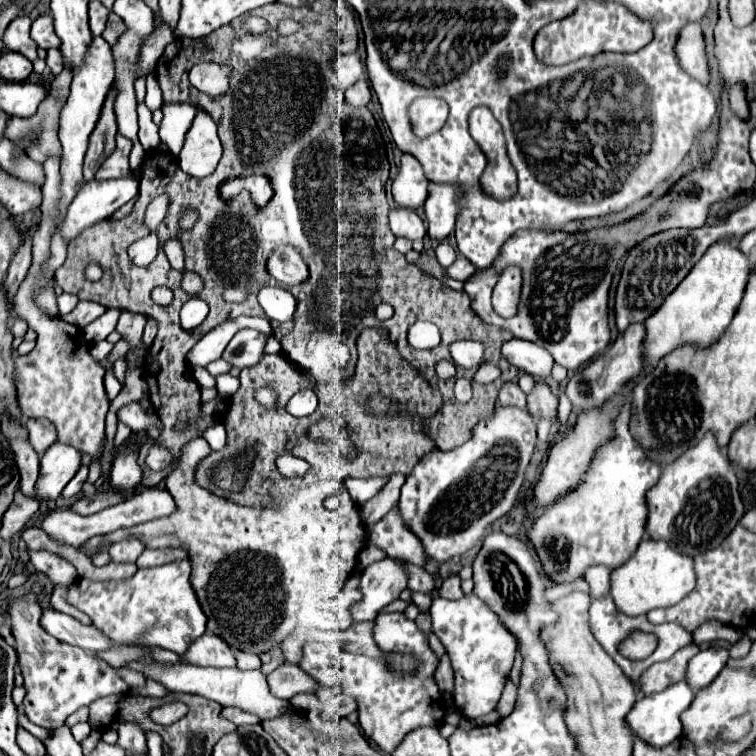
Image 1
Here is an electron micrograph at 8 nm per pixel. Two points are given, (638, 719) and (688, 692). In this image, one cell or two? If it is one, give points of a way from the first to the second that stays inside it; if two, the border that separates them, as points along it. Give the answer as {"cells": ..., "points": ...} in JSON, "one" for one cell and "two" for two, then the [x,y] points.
{"cells":"one","points":[[642,722]]}

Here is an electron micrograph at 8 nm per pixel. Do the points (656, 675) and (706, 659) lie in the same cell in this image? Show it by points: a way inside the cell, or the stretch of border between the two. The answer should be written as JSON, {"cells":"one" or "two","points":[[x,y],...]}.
{"cells":"two","points":[[685,679],[689,660],[691,660],[693,656],[696,656],[700,652],[700,649],[702,647]]}

